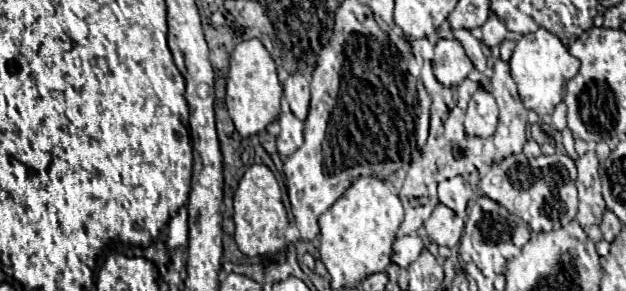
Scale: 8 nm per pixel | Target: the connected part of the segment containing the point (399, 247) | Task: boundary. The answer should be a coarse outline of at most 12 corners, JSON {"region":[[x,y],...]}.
{"region":[[416,234],[396,238],[392,262],[408,268],[424,250]]}

